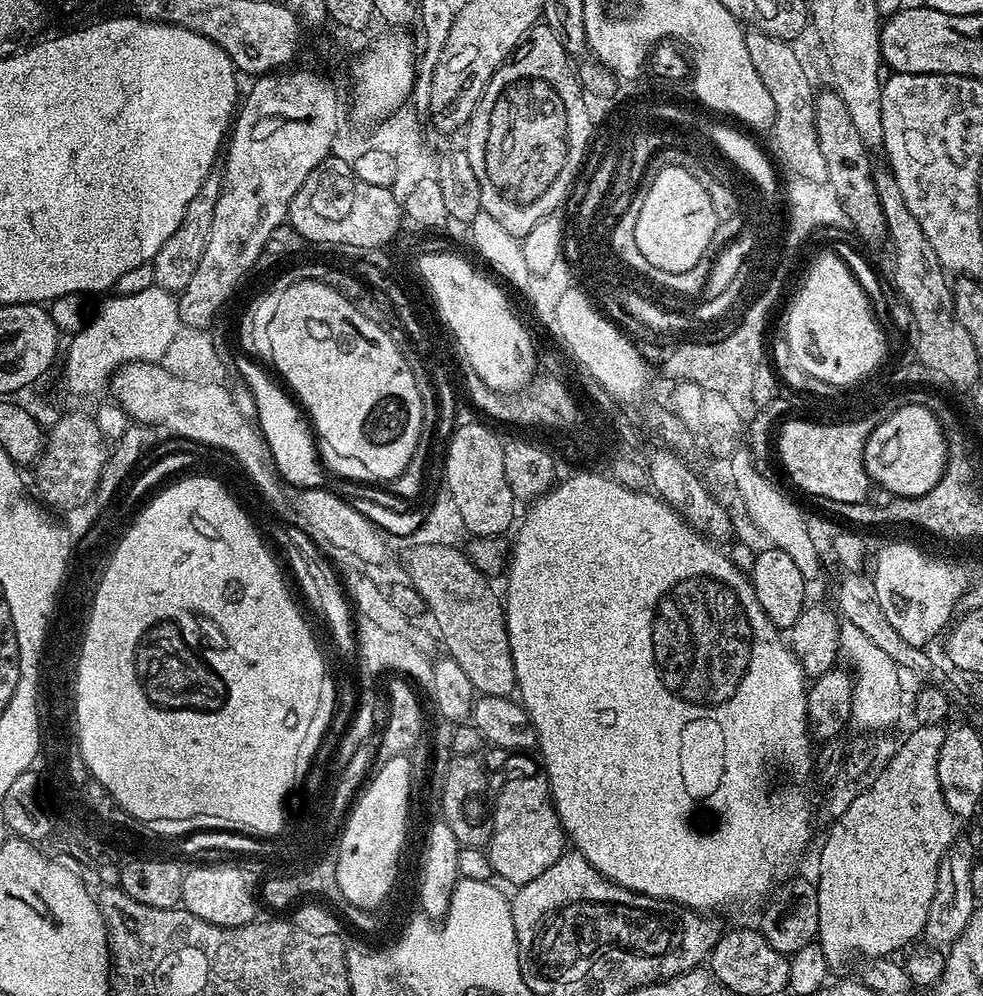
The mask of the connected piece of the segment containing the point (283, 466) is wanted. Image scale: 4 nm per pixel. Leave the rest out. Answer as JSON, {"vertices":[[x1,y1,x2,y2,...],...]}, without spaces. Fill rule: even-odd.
{"vertices":[[272,376,264,380,264,388,256,388,252,380,245,380,242,384,256,407,254,420,278,476,296,488,316,487,312,482,312,476,316,476,316,472,312,472,312,468,316,468,316,463,322,460,322,453,316,449,318,440,303,407]]}

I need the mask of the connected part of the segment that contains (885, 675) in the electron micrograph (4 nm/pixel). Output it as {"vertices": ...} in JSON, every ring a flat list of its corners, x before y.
{"vertices":[[844,622,840,626,840,647,843,655,848,655,848,660,853,664,854,683,852,685,852,720,860,723,864,730,888,730,890,726,900,716,900,700,902,701,902,693,898,680,898,668,889,655,880,647,874,646,869,638,856,625]]}

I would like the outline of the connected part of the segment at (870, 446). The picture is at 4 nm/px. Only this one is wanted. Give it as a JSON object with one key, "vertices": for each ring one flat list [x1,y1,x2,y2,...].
{"vertices":[[923,402,906,404,877,426,864,447,869,481,881,484,893,497,921,496,942,478,948,465,948,437,940,420]]}

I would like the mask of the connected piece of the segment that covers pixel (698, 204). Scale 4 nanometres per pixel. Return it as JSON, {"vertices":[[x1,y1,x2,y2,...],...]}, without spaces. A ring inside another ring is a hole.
{"vertices":[[669,163,660,173,651,177,652,185,649,186,640,209,635,209,634,223,631,225,631,235,638,242,638,250,642,250,642,258,650,262,652,268,667,272,686,271,698,265,698,260,709,252,710,238,714,235,718,221,714,209,708,205,708,198,699,192,699,185,691,181,691,176,678,174,677,169,676,164]]}

